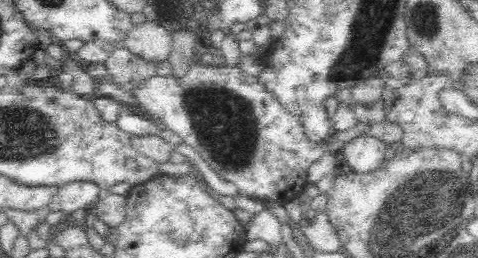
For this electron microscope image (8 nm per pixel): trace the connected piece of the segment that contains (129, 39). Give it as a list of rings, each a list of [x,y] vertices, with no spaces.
[[[158,20],[134,24],[122,38],[121,47],[138,54],[144,60],[161,62],[169,58],[172,46],[169,31]]]

